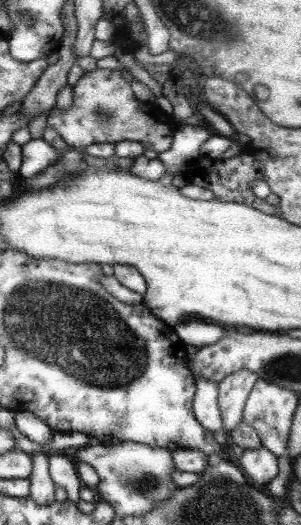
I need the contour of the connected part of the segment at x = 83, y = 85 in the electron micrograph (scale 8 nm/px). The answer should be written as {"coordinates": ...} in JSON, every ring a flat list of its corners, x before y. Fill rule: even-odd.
{"coordinates":[[94,68,84,72,72,87,72,103,69,108,51,108,46,115,46,125,55,128,61,139,73,148,98,143,136,141,143,149,157,154,167,151,177,125,154,103,141,102,134,97,128,83,117,69]]}

